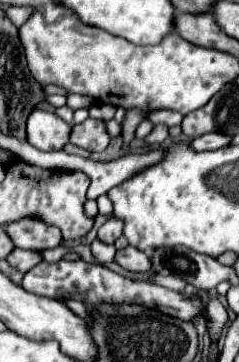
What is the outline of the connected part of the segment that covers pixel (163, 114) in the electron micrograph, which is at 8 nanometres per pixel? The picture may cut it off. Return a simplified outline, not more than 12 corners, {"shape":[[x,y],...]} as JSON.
{"shape":[[157,109],[147,115],[151,123],[179,125],[183,115],[177,111]]}

